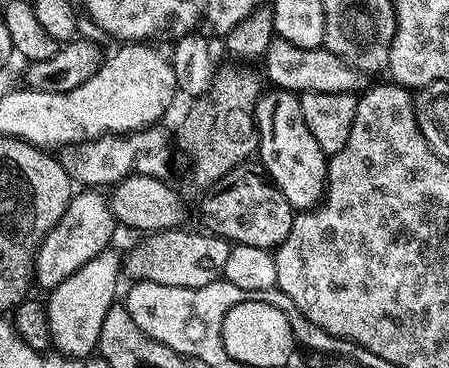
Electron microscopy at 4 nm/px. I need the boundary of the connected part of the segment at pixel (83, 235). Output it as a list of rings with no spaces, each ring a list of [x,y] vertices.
[[[81,190],[74,195],[67,210],[63,210],[63,218],[59,218],[57,225],[41,239],[41,244],[37,247],[32,275],[36,283],[38,280],[45,290],[59,286],[59,282],[71,278],[71,274],[75,274],[79,266],[91,262],[91,258],[110,247],[109,239],[113,236],[113,228],[115,229],[114,218],[106,203],[91,192],[94,191]]]

